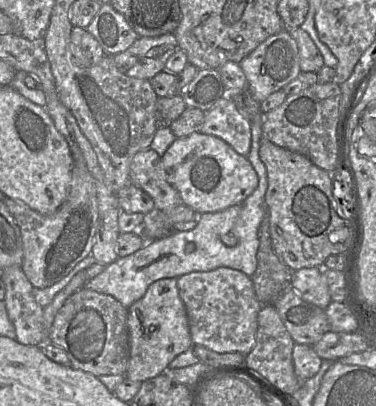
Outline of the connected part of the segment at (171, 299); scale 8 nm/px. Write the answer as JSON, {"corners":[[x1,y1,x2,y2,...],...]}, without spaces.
{"corners":[[164,278,152,283,145,295,128,308,127,325,130,357,124,375,131,381,143,382,164,373,176,356,193,346,177,278]]}

